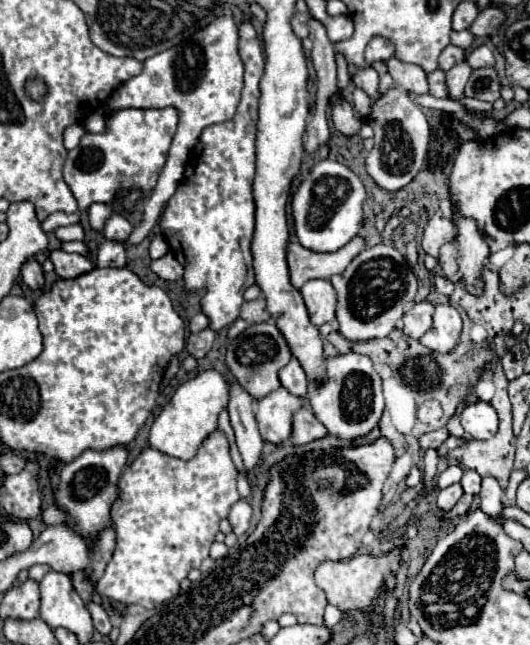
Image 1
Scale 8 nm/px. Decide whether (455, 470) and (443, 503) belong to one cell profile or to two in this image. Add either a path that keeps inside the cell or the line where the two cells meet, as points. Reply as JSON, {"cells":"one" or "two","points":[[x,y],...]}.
{"cells":"two","points":[[441,490],[445,489],[446,487],[449,487],[450,485],[453,485],[454,483],[460,482]]}

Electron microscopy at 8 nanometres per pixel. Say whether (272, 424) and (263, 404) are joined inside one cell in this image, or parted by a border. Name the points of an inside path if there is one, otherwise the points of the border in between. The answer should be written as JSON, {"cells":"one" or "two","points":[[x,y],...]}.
{"cells":"one","points":[[265,414]]}

